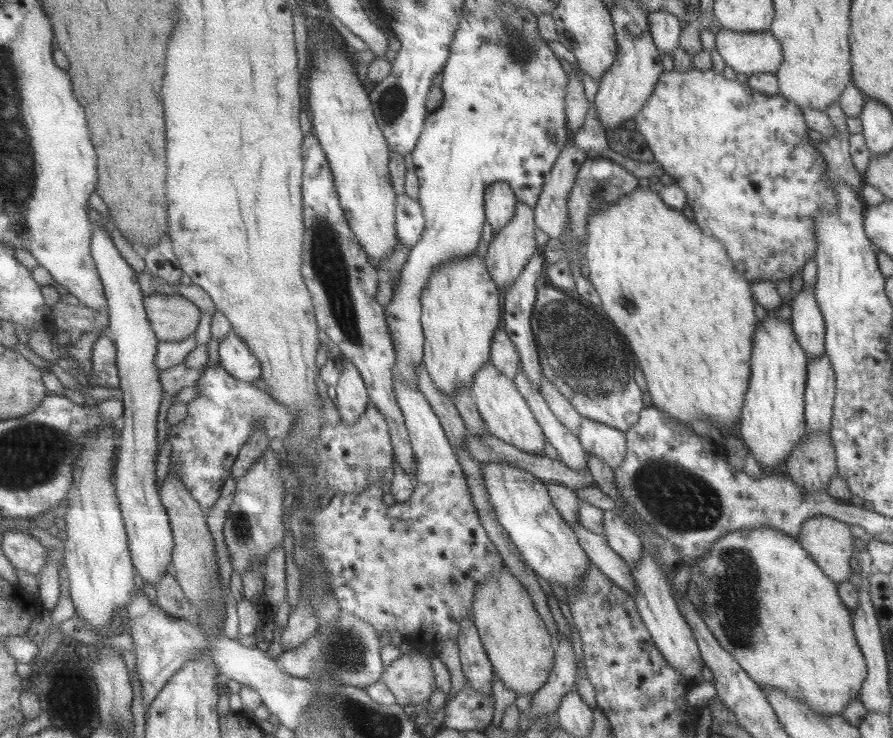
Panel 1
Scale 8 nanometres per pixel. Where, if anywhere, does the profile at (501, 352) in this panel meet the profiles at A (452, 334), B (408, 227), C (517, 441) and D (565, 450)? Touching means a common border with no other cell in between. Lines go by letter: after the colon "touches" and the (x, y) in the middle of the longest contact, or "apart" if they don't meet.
A: touches (489, 345)
B: apart
C: touches (500, 372)
D: touches (515, 372)

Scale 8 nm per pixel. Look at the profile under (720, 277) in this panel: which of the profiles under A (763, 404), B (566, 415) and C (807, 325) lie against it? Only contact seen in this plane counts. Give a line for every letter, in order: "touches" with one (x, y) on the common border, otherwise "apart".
A: touches (749, 370)
B: apart
C: apart

